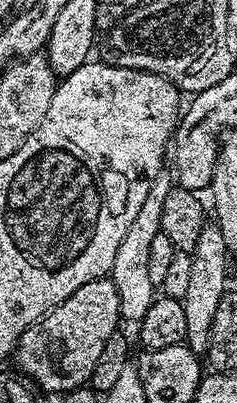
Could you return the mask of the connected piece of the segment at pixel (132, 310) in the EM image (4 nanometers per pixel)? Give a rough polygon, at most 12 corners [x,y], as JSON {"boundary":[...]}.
{"boundary":[[160,174],[129,222],[109,279],[119,315],[143,320],[157,295],[149,246],[172,177]]}

